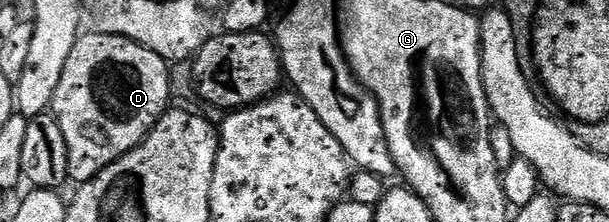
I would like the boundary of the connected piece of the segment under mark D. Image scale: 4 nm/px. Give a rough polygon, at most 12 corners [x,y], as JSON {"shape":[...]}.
{"shape":[[82,34],[51,108],[80,185],[167,110],[164,59]]}

